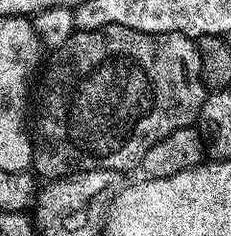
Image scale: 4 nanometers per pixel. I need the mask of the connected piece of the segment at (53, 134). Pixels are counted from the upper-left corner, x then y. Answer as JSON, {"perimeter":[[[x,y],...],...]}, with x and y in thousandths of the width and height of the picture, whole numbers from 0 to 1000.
{"perimeter":[[[506,106],[437,123],[355,123],[316,140],[303,165],[286,165],[286,182],[268,182],[268,199],[229,208],[203,229],[199,271],[182,292],[186,309],[190,331],[173,343],[173,449],[160,462],[152,449],[147,462],[147,593],[139,606],[139,716],[152,746],[173,758],[316,750],[329,733],[411,716],[485,716],[502,733],[537,733],[571,712],[584,720],[632,657],[632,640],[649,640],[649,623],[667,623],[667,606],[719,589],[719,572],[736,572],[753,555],[810,547],[853,525],[892,407],[861,186],[835,161],[784,140],[636,140]]]}

